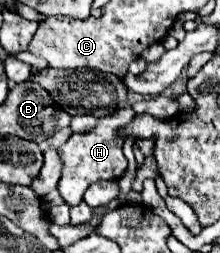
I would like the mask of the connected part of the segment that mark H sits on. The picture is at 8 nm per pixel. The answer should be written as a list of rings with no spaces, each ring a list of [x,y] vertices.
[[[131,106],[121,108],[113,116],[103,116],[95,130],[83,132],[83,134],[75,132],[59,148],[59,154],[61,154],[63,162],[65,162],[65,166],[63,166],[63,174],[61,174],[57,190],[59,190],[59,194],[63,196],[63,200],[69,206],[79,204],[83,194],[85,194],[85,190],[87,190],[87,186],[91,186],[93,182],[117,180],[117,178],[123,176],[123,172],[127,170],[127,158],[123,154],[123,140],[117,138],[117,130],[119,130],[119,126],[125,126],[133,116],[135,116],[135,110]]]

